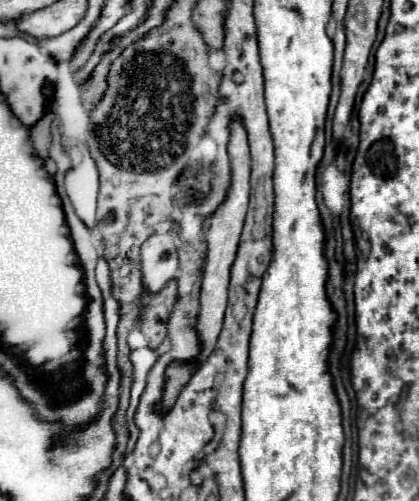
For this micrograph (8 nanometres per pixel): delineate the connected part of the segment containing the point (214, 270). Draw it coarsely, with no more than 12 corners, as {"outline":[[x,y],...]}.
{"outline":[[230,124],[232,186],[204,222],[198,336],[204,362],[222,328],[250,194],[246,130]]}

